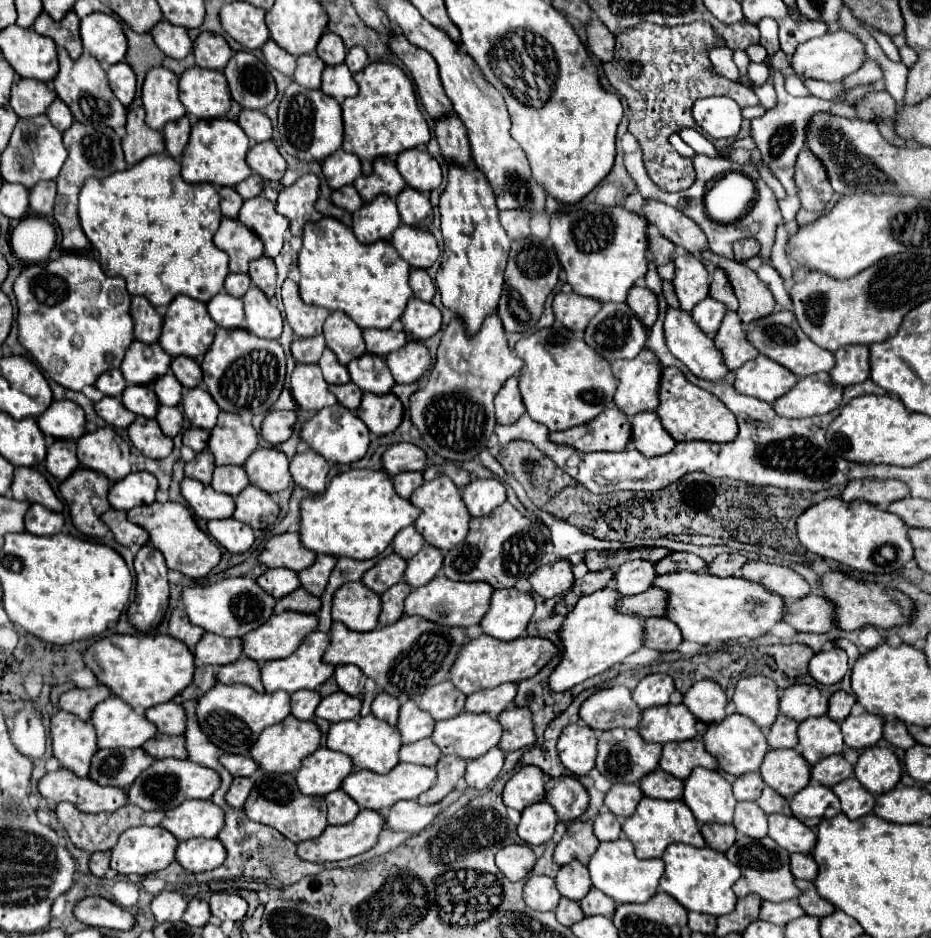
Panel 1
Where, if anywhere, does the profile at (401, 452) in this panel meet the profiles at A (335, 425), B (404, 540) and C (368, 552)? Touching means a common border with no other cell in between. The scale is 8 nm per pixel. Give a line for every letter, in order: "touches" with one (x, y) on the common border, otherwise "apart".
A: apart
B: apart
C: touches (386, 473)

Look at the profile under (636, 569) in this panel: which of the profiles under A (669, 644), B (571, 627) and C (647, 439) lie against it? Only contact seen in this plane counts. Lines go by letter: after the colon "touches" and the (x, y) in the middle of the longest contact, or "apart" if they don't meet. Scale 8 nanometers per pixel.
A: apart
B: touches (616, 590)
C: apart

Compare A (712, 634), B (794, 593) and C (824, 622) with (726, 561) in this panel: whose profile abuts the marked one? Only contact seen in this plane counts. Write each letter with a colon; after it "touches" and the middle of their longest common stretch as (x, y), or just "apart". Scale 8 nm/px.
A: touches (720, 576)
B: touches (741, 567)
C: apart

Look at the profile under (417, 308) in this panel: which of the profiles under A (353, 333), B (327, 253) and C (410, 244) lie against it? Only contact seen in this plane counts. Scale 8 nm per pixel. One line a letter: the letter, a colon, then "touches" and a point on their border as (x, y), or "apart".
A: apart
B: touches (406, 306)
C: apart

